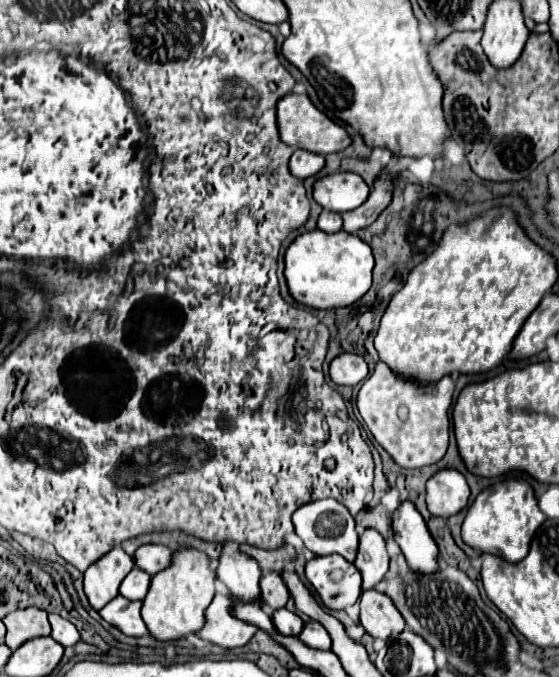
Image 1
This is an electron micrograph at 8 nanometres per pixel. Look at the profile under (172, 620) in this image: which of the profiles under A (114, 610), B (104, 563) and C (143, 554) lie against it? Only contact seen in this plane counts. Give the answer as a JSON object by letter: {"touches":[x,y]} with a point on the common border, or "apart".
{"A":{"touches":[142,617]},"B":"apart","C":{"touches":[165,567]}}

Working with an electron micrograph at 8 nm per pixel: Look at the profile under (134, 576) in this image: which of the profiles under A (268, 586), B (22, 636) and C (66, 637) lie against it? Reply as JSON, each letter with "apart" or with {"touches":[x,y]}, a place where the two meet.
{"A":"apart","B":"apart","C":"apart"}

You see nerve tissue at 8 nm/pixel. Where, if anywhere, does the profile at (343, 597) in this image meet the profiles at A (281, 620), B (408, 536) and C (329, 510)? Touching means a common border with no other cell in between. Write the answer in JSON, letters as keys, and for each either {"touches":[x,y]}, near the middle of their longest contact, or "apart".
{"A":"apart","B":"apart","C":{"touches":[335,553]}}

